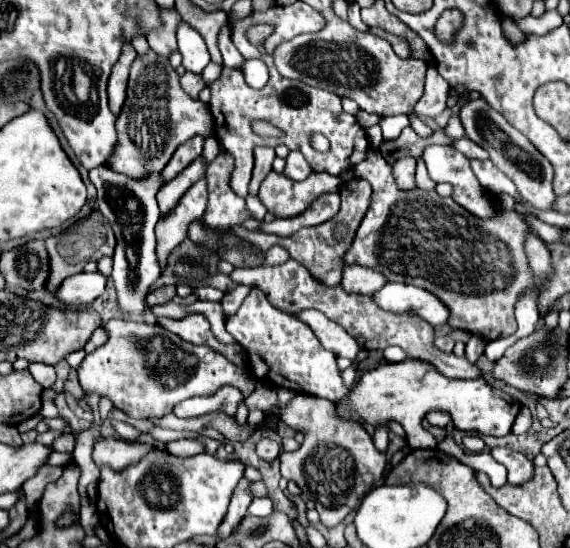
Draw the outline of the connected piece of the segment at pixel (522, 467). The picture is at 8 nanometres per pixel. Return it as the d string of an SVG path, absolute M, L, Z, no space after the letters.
M494 447L492 457L508 469L508 483L510 485L520 485L532 477L534 465L524 453L512 451L508 447Z

